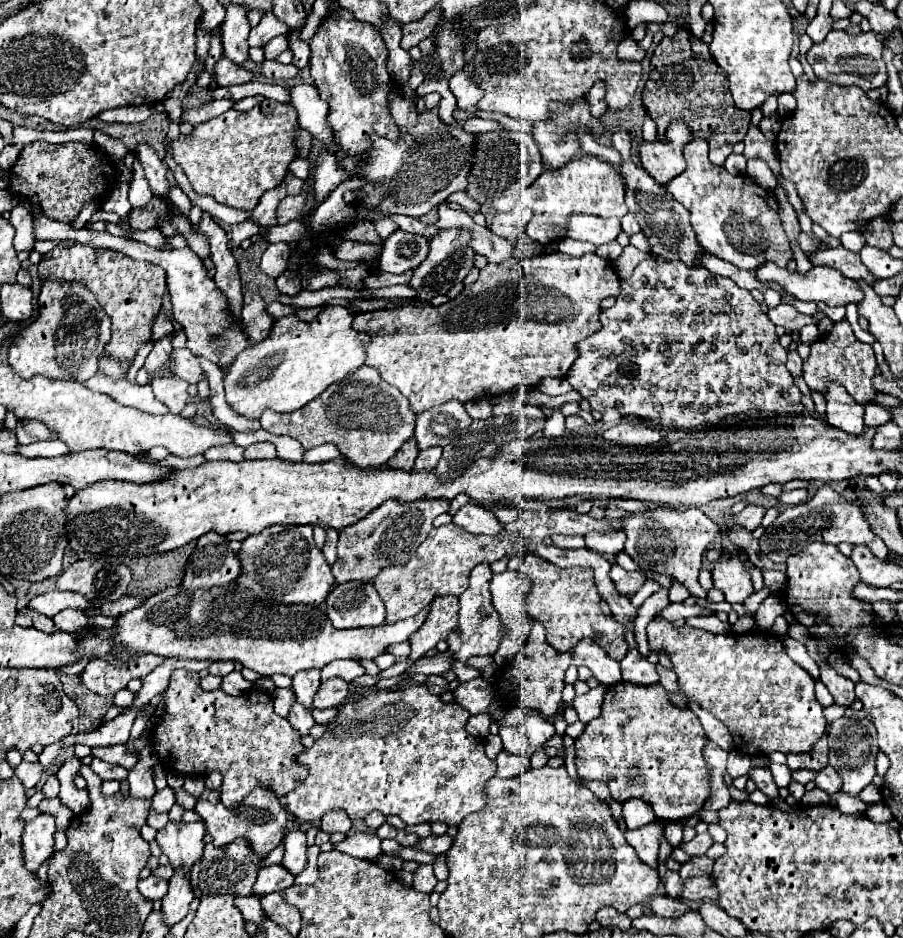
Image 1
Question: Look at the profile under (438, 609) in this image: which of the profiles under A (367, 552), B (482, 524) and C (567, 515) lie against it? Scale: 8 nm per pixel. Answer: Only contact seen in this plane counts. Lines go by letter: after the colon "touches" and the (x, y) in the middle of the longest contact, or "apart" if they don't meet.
A: apart
B: apart
C: touches (442, 595)

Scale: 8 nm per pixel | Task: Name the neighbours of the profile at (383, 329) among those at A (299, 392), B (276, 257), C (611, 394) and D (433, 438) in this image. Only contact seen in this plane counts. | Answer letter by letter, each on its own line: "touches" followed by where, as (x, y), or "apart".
A: touches (362, 332)
B: apart
C: touches (583, 339)
D: touches (441, 403)

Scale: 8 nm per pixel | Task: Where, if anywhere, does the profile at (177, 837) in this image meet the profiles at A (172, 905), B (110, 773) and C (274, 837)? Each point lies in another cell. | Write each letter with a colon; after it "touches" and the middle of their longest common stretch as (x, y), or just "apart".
A: touches (183, 875)
B: apart
C: touches (204, 825)

